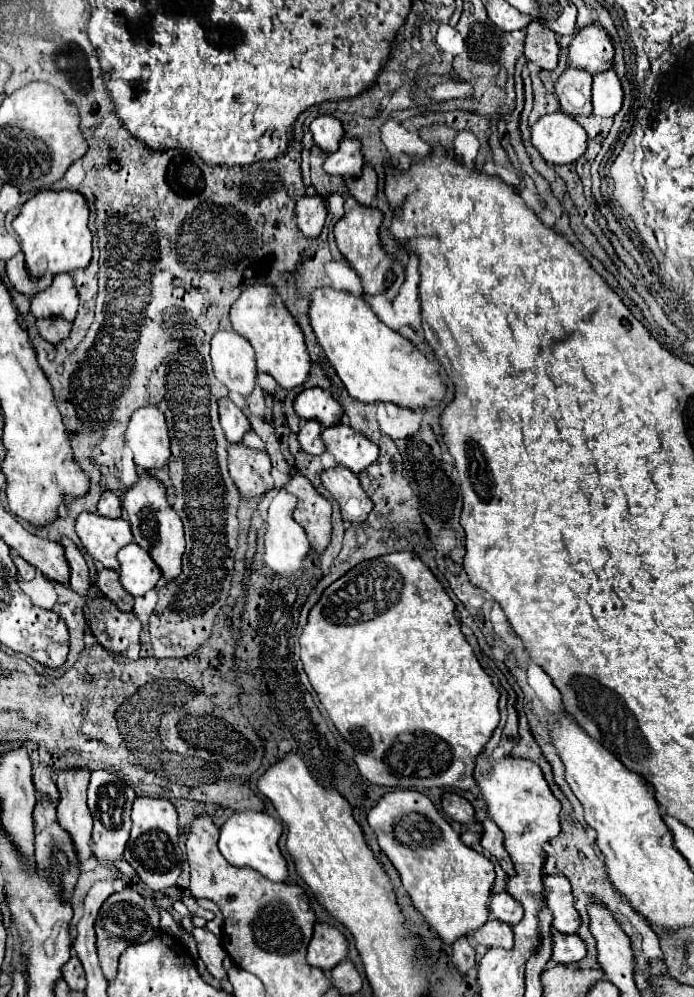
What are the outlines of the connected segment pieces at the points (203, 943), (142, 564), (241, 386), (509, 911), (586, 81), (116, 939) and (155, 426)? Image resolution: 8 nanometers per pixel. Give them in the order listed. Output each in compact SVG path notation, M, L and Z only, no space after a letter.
M205 927L193 929L193 935L199 945L199 957L205 963L205 967L209 969L209 973L219 981L227 979L227 971L223 969L223 959L227 955L227 951L221 947L221 939Z
M137 543L123 547L117 557L121 563L121 583L131 595L145 595L161 579L159 567L155 567L151 555L147 555L147 551L143 551Z
M219 331L211 339L211 365L215 377L233 393L249 395L255 389L255 357L251 343L235 331Z
M503 891L503 893L499 893L499 895L495 895L491 899L491 913L499 921L505 921L509 925L515 925L515 923L519 923L523 919L521 903L513 895L509 895L507 891Z
M567 67L555 81L555 95L559 97L561 111L567 115L591 115L591 73L581 67Z
M123 889L119 893L113 893L107 897L103 907L99 909L99 915L95 919L95 933L97 933L97 951L99 951L99 965L103 969L103 975L107 981L115 979L117 975L117 959L119 955L129 947L137 943L151 941L157 935L159 927L159 913L155 907L149 907L145 899L133 891L133 889Z
M143 407L133 413L125 441L133 451L135 465L141 469L159 469L171 457L171 441L165 425L165 417L155 407Z

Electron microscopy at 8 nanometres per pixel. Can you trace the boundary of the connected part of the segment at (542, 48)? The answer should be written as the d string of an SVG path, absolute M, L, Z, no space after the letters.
M531 21L527 25L525 55L529 61L537 63L541 69L553 71L559 61L559 43L555 39L555 33L551 33L541 23Z

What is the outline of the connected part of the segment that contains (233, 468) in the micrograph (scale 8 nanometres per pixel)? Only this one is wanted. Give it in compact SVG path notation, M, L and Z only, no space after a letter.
M243 445L229 447L229 473L243 499L255 499L271 491L271 461L267 453L251 451Z

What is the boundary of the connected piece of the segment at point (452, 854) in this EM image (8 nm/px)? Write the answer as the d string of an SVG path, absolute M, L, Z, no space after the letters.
M389 791L369 811L367 821L377 835L381 851L397 869L413 905L443 943L451 945L485 925L489 919L487 901L495 881L493 863L467 847L423 793Z

